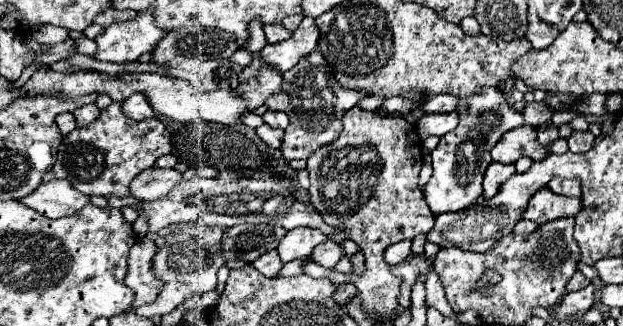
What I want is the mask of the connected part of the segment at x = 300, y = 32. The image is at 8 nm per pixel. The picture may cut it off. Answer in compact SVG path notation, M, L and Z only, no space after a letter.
M304 18L288 40L264 46L264 50L262 50L264 62L276 64L278 70L286 72L286 70L294 68L300 62L300 58L308 56L316 48L318 36L320 34L318 34L316 22L312 18Z

